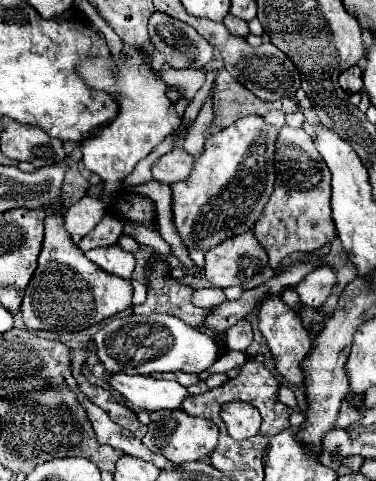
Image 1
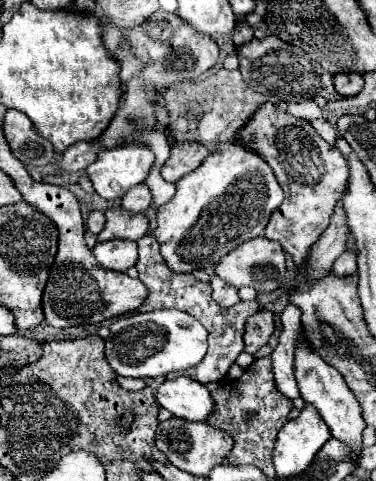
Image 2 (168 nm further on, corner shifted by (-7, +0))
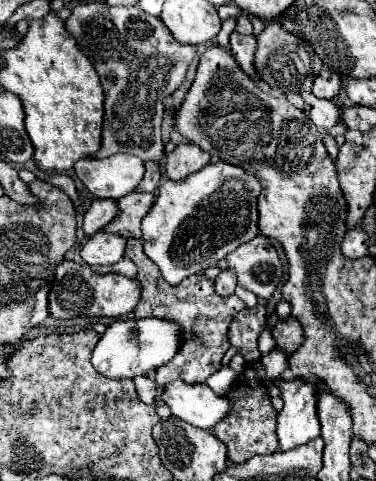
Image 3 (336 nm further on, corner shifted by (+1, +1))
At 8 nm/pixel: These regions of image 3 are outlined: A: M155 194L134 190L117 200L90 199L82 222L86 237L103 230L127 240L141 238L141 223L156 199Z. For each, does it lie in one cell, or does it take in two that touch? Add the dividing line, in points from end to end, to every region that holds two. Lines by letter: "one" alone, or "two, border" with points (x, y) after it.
A: two, border (117, 200), (119, 212), (103, 230)

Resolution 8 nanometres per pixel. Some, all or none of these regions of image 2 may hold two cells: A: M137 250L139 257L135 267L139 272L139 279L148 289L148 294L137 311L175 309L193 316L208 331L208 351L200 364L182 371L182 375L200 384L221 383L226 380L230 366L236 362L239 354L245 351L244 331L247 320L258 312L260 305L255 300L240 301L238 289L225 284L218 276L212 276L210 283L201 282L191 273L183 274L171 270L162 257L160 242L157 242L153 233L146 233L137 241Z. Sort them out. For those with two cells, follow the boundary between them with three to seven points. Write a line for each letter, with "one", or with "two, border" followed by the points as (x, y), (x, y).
A: two, border (210, 283), (210, 295), (219, 305), (228, 307), (239, 301)

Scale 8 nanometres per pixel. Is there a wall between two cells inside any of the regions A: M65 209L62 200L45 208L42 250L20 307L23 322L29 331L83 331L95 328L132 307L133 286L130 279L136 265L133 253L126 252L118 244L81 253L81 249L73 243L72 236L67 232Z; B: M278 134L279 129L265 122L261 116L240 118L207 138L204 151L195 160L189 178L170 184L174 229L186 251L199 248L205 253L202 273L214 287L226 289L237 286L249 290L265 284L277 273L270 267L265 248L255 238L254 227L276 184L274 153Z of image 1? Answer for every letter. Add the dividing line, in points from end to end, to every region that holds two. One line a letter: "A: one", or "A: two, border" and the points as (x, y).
A: two, border (85, 253), (89, 259), (104, 271), (129, 280)
B: two, border (253, 231), (244, 231), (228, 237), (211, 247), (206, 253)

